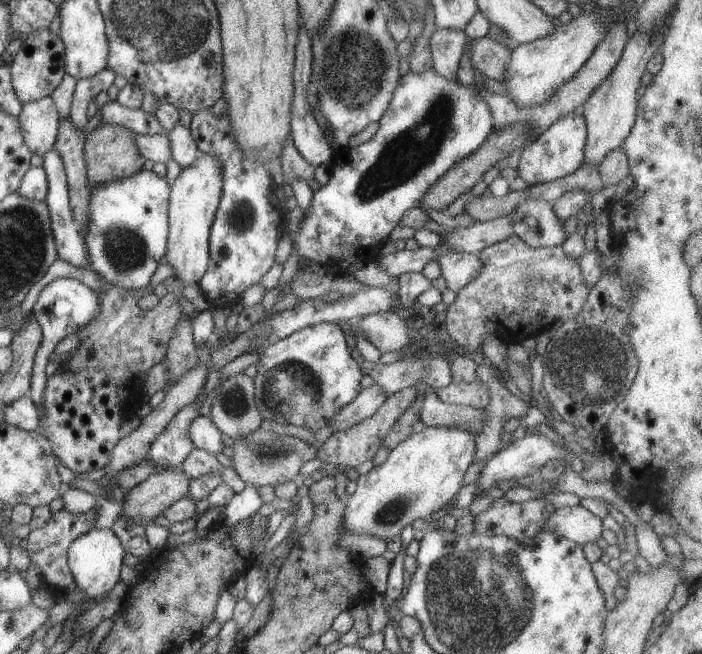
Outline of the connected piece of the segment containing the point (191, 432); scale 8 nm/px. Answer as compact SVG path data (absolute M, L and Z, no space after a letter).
M197 415L194 420L191 420L186 434L195 449L211 452L213 455L218 452L227 453L227 437L217 430L207 416Z

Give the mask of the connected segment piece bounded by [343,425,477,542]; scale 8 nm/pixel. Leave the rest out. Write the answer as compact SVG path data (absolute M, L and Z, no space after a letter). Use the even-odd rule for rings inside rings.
M450 425L423 428L419 434L413 433L400 441L387 454L382 464L375 465L369 472L354 480L357 485L355 490L344 500L346 510L343 521L346 532L353 536L378 537L388 542L415 519L422 519L426 523L431 521L431 513L441 509L462 487L463 475L474 462L476 436L473 431Z

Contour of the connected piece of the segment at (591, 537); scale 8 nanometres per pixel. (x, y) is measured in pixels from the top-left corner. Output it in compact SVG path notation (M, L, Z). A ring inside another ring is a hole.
M578 505L554 510L541 531L583 546L594 543L602 530L601 518Z

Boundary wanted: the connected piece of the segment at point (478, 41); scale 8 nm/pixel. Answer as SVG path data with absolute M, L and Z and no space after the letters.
M486 34L473 40L468 39L469 62L475 72L489 80L503 84L504 75L510 62L510 50L496 43Z

